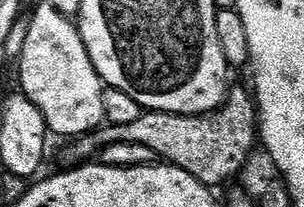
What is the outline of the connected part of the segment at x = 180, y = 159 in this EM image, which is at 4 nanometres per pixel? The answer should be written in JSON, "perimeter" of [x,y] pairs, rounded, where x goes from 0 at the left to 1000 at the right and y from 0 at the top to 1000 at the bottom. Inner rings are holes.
{"perimeter":[[[766,425],[760,444],[753,444],[740,493],[724,512],[720,527],[711,531],[707,546],[688,546],[681,556],[635,556],[628,546],[503,546],[497,536],[477,536],[467,556],[467,575],[451,575],[444,594],[414,594],[414,614],[388,614],[385,604],[345,599],[339,614],[280,652],[270,662],[247,667],[234,686],[237,700],[224,725],[211,739],[211,778],[214,802],[224,807],[260,807],[280,787],[299,783],[306,763],[326,744],[329,725],[342,715],[345,700],[385,700],[388,691],[441,691],[454,710],[493,710],[493,729],[507,729],[507,749],[530,783],[569,797],[572,807],[586,807],[599,826],[612,826],[625,845],[638,845],[638,865],[651,865],[651,884],[664,884],[668,894],[688,903],[714,903],[711,894],[737,894],[747,874],[763,874],[776,850],[786,845],[789,831],[803,816],[803,792],[816,778],[816,754],[829,739],[829,715],[845,715],[849,700],[849,531],[842,522],[842,493],[836,483],[832,454],[826,444],[816,449],[803,430],[776,430]]]}

